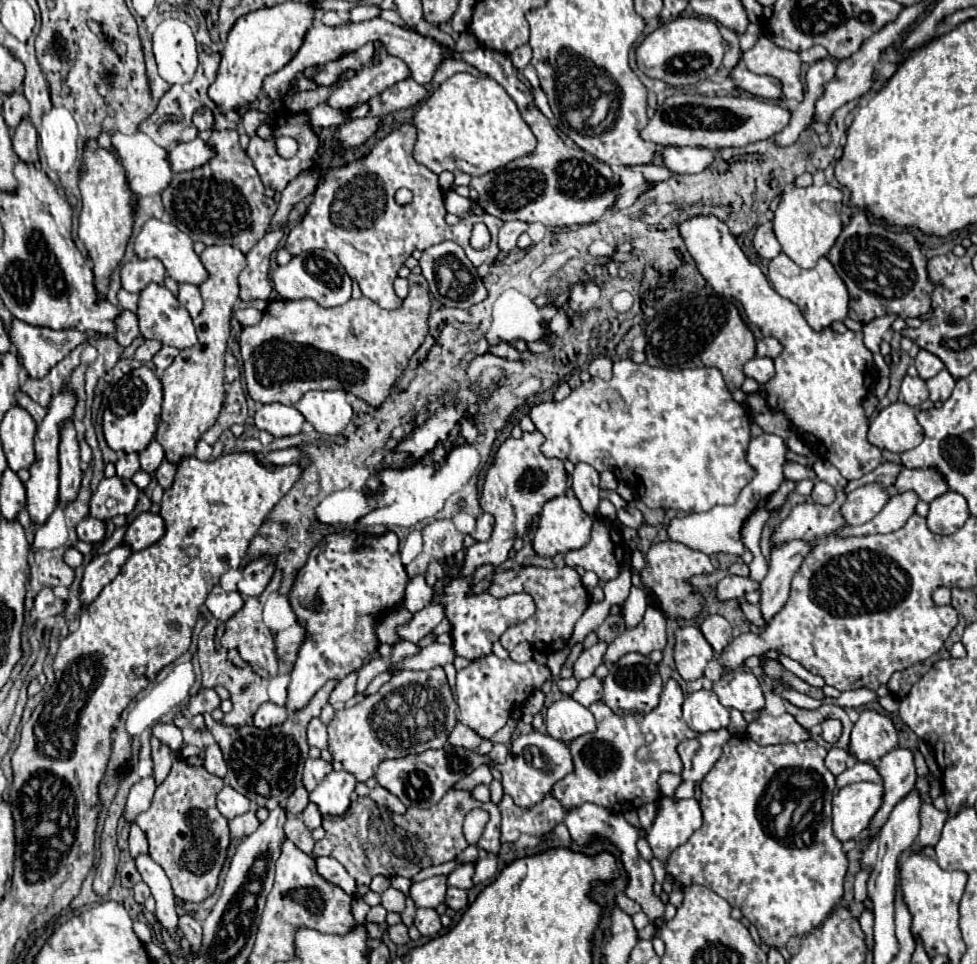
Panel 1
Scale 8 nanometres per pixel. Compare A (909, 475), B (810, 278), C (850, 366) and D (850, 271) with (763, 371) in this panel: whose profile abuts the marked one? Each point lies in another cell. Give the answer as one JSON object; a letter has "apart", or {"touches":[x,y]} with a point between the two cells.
{"A":"apart","B":"apart","C":{"touches":[773,374]},"D":"apart"}

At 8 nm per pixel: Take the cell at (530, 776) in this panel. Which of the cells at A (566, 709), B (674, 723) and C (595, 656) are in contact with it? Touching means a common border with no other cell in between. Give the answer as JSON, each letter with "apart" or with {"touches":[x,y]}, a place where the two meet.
{"A":{"touches":[551,736]},"B":{"touches":[572,764]},"C":"apart"}

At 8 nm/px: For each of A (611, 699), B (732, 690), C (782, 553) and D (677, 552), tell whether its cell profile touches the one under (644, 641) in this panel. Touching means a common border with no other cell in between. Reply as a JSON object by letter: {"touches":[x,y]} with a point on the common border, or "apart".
{"A":{"touches":[628,653]},"B":"apart","C":"apart","D":{"touches":[661,610]}}

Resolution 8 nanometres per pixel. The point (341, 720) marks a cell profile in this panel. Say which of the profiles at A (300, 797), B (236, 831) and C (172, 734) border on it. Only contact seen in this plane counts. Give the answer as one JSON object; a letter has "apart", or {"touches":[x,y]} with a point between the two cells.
{"A":"apart","B":"apart","C":"apart"}

